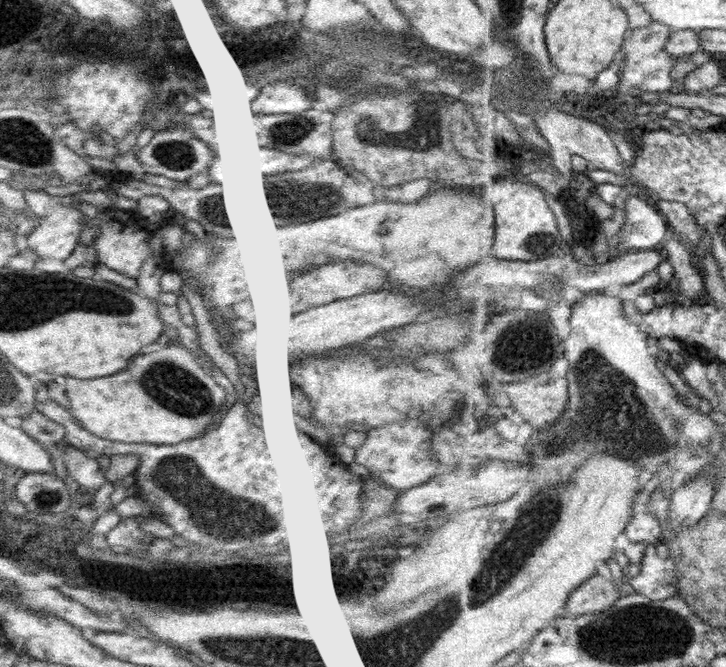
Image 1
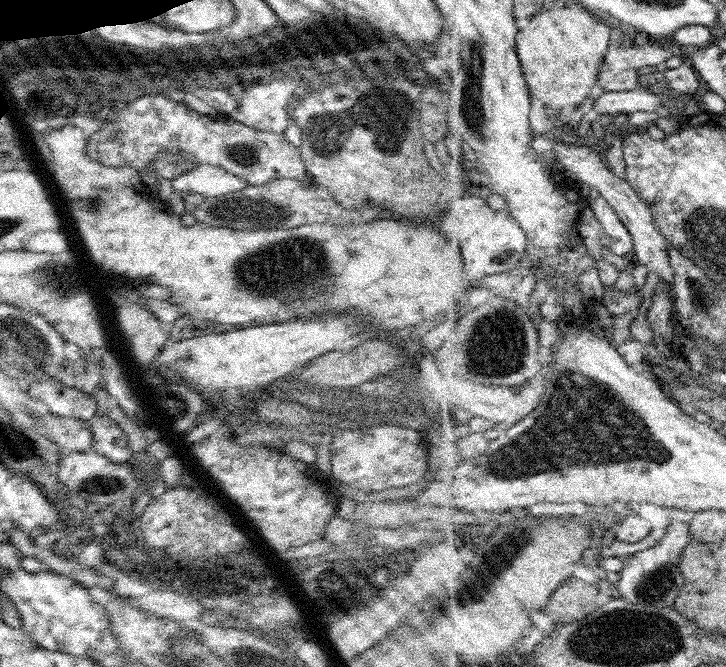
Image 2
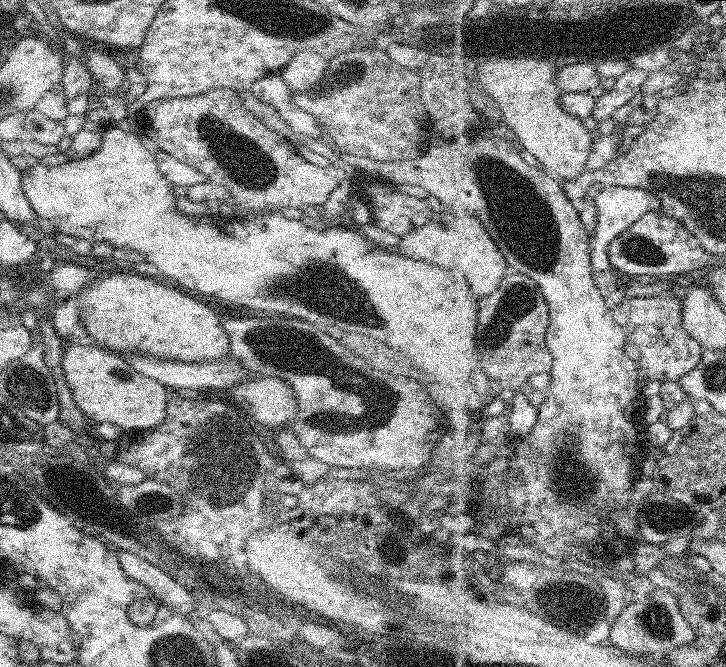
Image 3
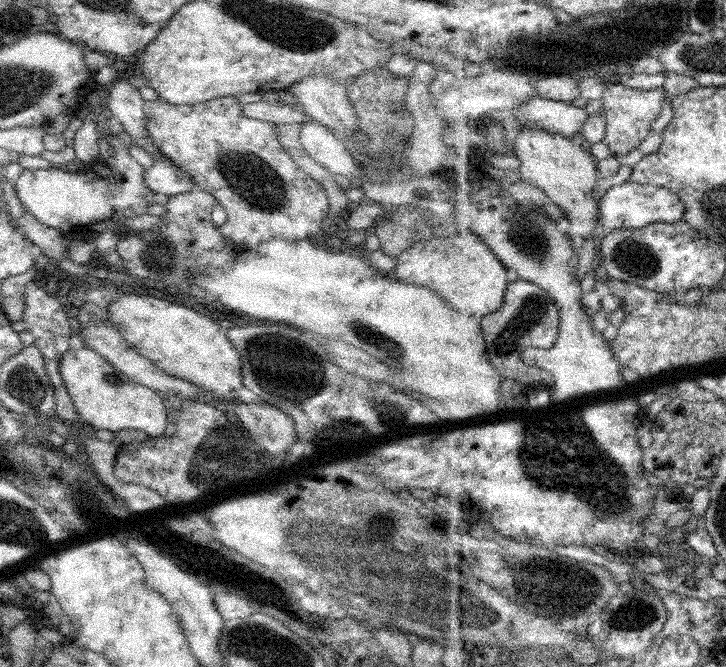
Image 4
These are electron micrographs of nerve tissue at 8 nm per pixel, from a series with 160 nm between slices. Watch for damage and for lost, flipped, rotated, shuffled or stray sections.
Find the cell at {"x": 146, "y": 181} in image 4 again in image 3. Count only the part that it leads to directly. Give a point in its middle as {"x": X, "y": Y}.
{"x": 173, "y": 172}

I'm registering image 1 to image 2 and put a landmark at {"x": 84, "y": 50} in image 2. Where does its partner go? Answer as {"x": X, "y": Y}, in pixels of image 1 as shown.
{"x": 95, "y": 42}

